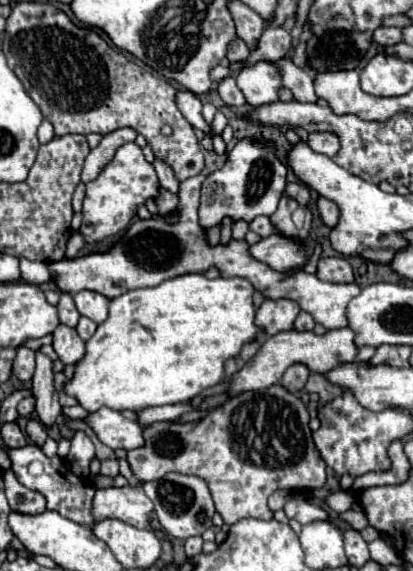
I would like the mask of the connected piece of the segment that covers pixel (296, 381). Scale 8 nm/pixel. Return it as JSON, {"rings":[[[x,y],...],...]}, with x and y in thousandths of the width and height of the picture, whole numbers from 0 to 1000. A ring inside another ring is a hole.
{"rings":[[[709,637],[705,644],[695,644],[695,651],[680,662],[680,676],[695,680],[700,687],[724,687],[734,683],[738,669],[748,662],[748,648],[734,637]]]}

